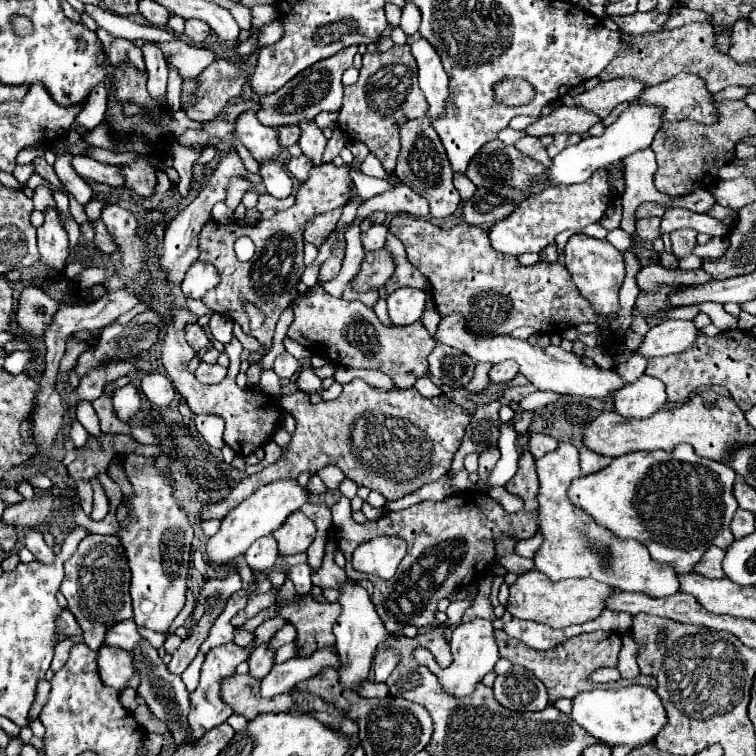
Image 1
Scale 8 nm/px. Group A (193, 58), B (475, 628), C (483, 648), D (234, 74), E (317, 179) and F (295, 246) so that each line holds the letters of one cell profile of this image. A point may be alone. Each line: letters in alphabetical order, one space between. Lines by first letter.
A
B C
D
E F

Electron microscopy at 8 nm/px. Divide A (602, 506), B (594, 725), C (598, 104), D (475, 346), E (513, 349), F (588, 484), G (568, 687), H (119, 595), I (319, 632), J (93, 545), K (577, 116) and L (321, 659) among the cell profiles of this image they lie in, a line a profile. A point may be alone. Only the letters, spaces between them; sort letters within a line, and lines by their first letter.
A F
B
C
D E
G
H J
I
K
L

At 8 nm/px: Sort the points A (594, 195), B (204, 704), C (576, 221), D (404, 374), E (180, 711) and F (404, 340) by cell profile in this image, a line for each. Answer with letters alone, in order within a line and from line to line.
A C
B
D F
E

